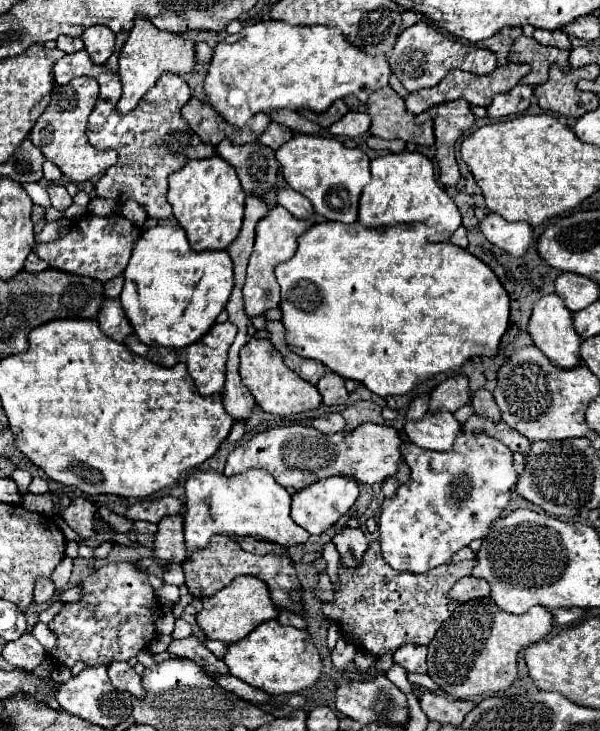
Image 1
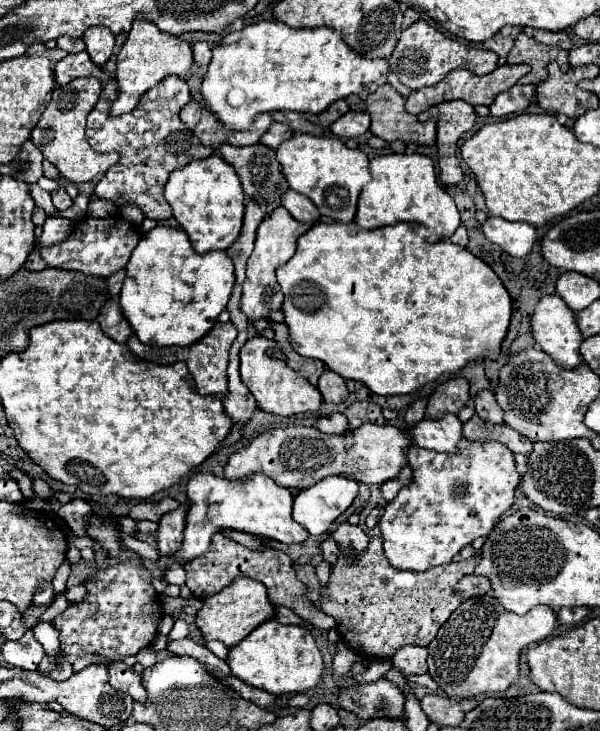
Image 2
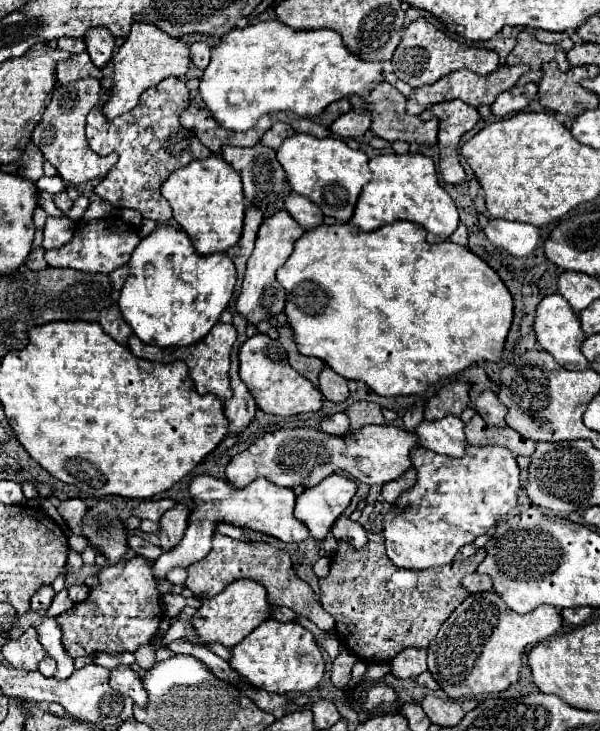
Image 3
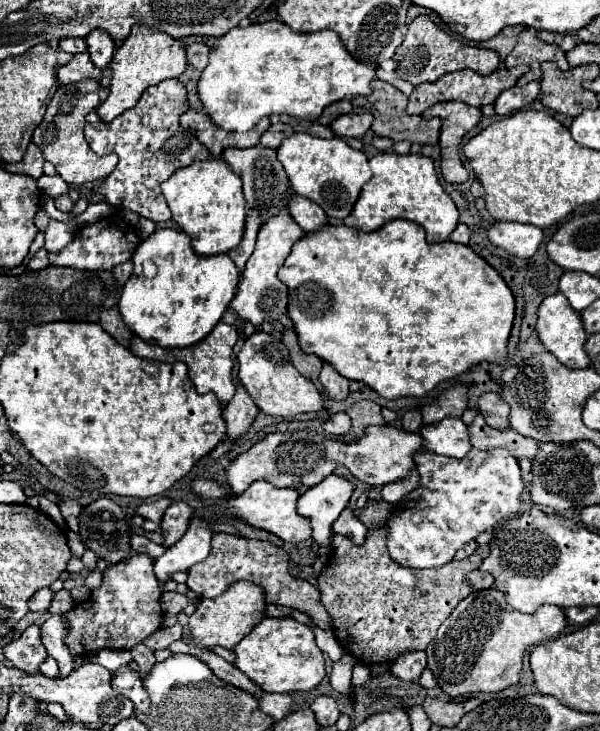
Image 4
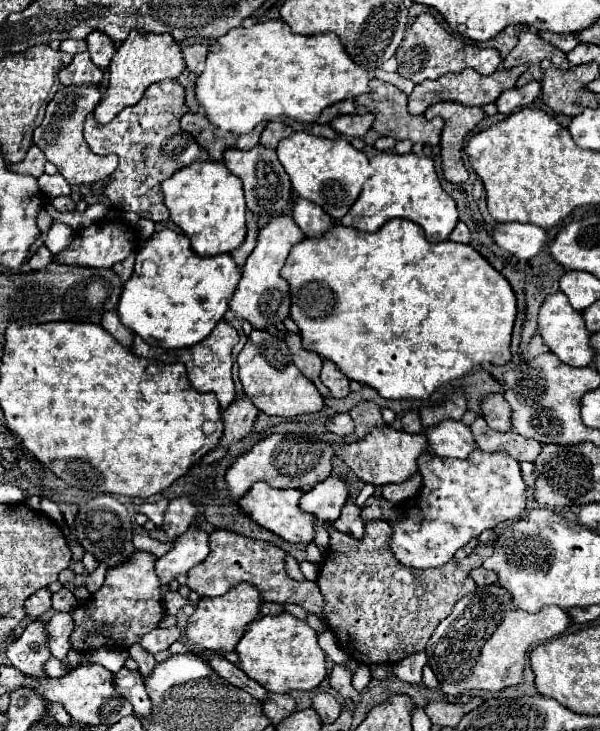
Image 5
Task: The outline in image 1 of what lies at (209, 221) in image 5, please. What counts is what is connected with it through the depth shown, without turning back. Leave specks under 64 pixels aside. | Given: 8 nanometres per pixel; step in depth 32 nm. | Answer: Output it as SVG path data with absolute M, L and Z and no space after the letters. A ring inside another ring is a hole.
M220 156L190 160L168 178L168 184L168 202L174 208L174 218L186 230L192 250L224 250L238 236L246 194L236 170L226 160Z

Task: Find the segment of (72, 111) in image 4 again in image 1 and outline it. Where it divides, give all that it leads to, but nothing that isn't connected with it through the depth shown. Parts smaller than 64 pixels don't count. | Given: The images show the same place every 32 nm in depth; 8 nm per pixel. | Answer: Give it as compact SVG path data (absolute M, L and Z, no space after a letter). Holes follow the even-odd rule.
M80 76L64 86L56 86L52 90L52 100L48 108L42 112L42 116L30 130L32 144L38 146L42 154L48 160L52 160L62 170L62 174L72 182L90 180L92 176L106 172L118 160L118 154L114 150L96 150L92 144L88 144L86 120L96 100L98 100L98 84L94 78Z

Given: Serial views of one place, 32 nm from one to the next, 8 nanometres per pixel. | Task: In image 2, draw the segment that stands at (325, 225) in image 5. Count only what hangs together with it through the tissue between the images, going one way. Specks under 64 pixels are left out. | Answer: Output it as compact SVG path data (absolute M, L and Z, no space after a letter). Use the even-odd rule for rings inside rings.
M286 190L282 194L282 206L300 222L310 222L310 224L316 224L318 222L318 212L316 212L316 206L306 198L306 196L300 196L298 192L294 190Z

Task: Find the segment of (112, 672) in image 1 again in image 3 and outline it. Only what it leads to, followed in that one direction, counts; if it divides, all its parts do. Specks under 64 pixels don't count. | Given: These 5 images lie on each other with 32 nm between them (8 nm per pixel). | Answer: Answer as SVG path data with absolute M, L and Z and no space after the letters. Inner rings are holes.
M118 666L110 670L110 686L124 696L130 696L140 708L146 708L148 696L142 686L142 678L130 666Z

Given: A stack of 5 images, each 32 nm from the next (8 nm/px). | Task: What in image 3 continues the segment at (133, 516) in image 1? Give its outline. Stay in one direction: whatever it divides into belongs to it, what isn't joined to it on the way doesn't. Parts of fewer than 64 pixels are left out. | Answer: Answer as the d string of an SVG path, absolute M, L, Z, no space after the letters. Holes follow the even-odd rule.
M162 498L162 500L146 500L146 502L140 502L134 510L132 510L132 514L136 516L136 518L140 518L140 520L154 520L154 522L158 522L160 520L160 516L168 510L168 508L174 508L176 506L176 502L174 500L170 500L170 498Z

